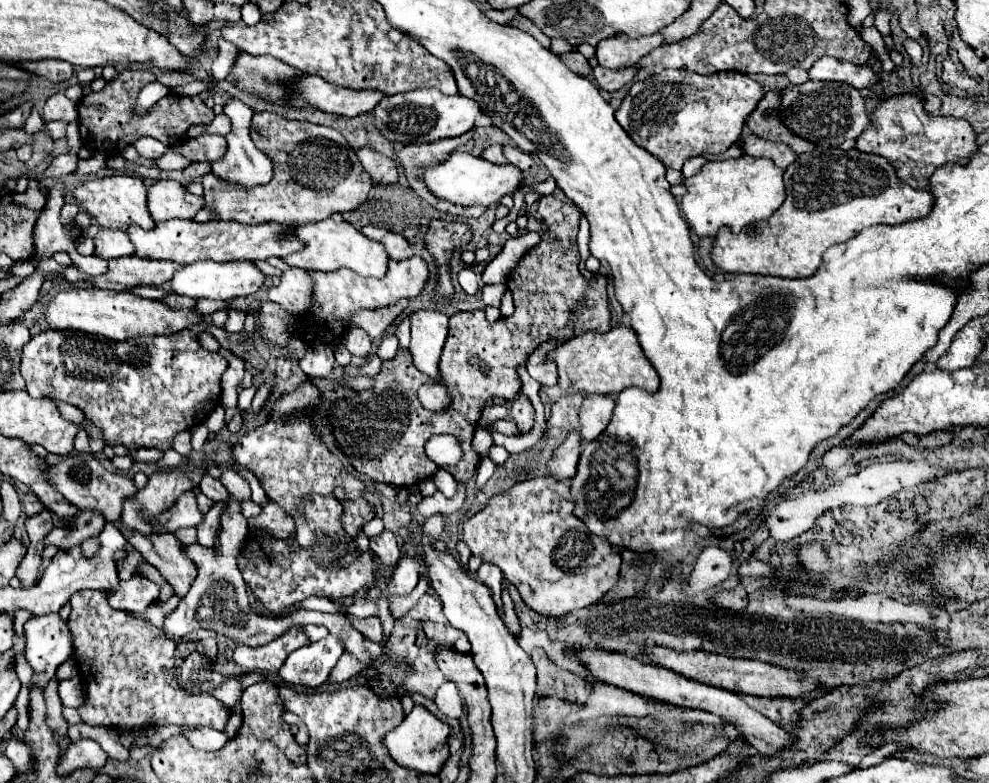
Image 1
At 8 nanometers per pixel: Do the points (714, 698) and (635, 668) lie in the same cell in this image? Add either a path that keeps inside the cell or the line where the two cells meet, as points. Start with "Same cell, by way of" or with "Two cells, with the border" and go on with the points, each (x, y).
Same cell, by way of (695, 694)

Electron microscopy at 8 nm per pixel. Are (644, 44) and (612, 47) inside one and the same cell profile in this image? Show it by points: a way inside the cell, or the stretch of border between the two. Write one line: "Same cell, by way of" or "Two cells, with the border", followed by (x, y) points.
Same cell, by way of (628, 46)

